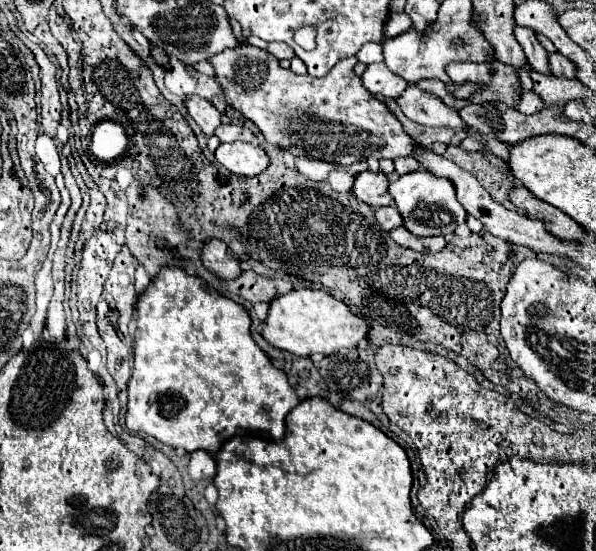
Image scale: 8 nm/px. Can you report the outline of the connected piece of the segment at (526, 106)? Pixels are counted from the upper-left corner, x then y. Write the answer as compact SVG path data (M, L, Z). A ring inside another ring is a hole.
M525 88L523 90L523 96L521 96L521 100L519 100L519 104L517 104L517 110L519 112L523 112L523 114L535 114L535 112L539 112L539 110L543 110L545 108L545 104L543 104L543 100L529 88Z

